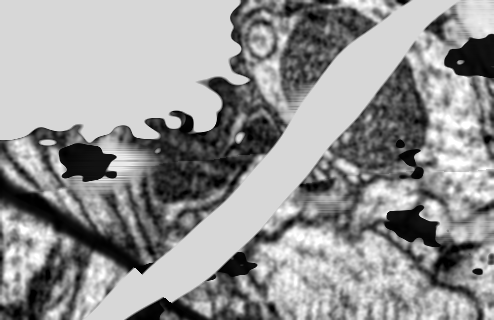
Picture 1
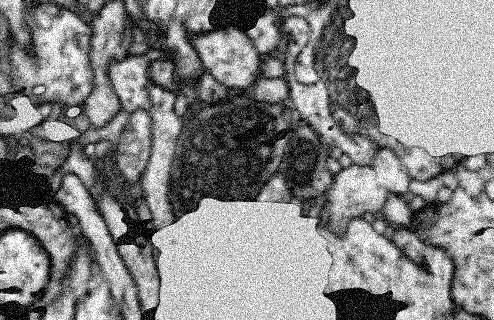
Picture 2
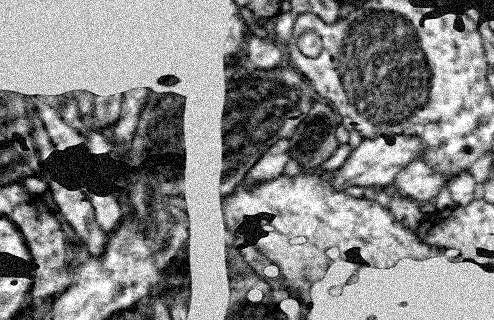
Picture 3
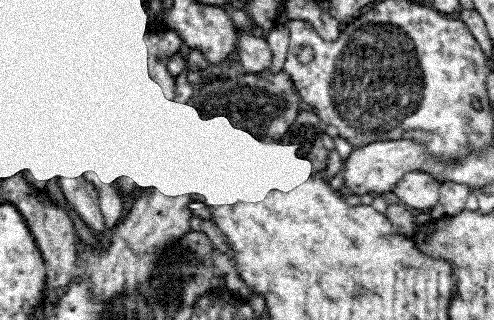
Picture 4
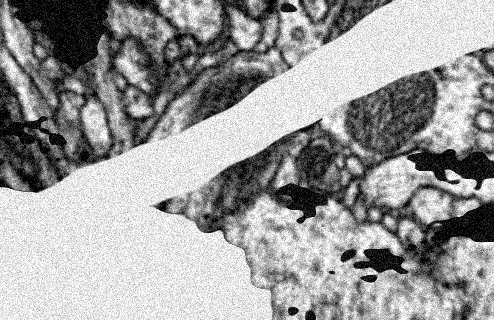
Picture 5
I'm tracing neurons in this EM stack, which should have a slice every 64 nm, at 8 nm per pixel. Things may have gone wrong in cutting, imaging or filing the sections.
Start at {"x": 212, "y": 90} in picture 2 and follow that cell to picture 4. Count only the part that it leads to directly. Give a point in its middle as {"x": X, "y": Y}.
{"x": 196, "y": 63}

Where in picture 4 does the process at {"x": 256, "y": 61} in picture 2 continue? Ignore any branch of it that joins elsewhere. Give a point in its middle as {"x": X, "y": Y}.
{"x": 211, "y": 30}

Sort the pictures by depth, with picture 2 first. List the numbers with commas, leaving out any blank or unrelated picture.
2, 1, 3, 4, 5

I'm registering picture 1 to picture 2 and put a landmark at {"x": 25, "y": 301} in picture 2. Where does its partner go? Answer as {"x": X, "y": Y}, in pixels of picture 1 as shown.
{"x": 36, "y": 258}

